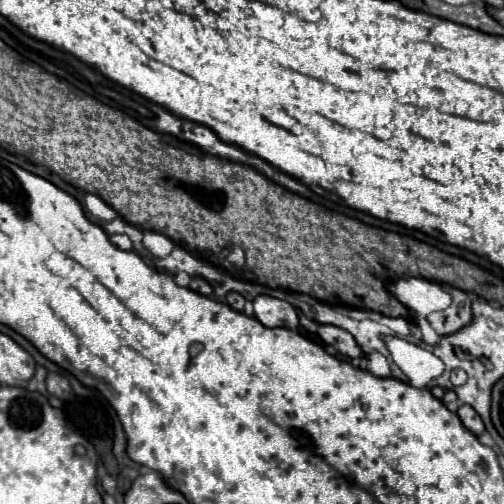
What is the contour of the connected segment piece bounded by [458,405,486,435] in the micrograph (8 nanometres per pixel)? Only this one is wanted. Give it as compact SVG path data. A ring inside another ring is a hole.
M462 405L460 409L458 409L458 417L460 417L460 421L464 423L464 427L468 429L468 431L472 431L474 435L482 435L484 433L484 423L482 423L482 419L480 419L480 415L472 409L472 407L466 407L466 405Z

